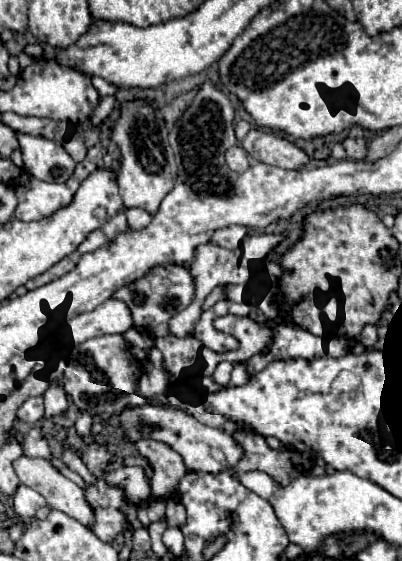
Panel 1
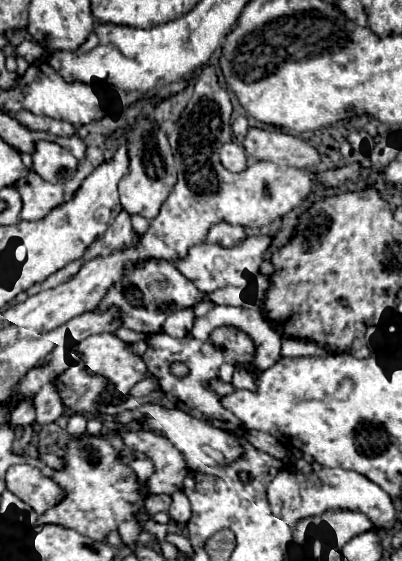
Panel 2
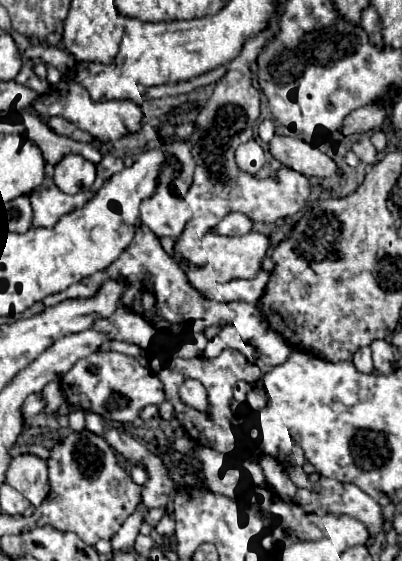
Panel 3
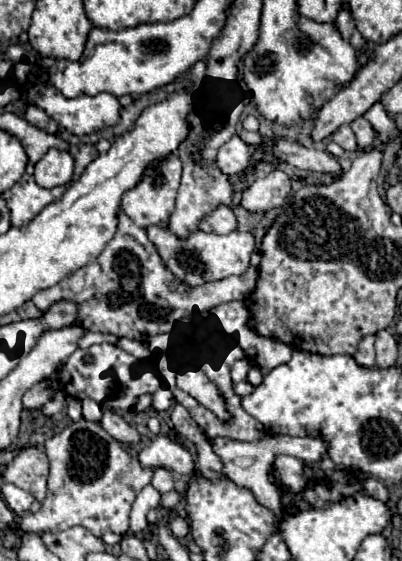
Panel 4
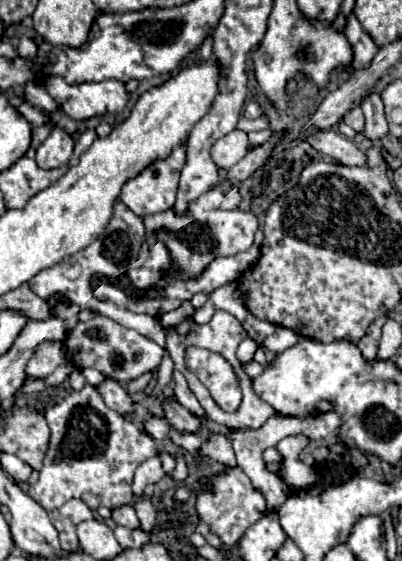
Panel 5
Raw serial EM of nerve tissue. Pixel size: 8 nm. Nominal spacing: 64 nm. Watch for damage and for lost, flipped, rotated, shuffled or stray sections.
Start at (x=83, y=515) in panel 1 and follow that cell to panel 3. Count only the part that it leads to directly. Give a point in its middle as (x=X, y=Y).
(x=29, y=474)

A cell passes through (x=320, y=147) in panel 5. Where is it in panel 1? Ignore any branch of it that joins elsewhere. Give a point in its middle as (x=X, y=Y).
(x=280, y=152)

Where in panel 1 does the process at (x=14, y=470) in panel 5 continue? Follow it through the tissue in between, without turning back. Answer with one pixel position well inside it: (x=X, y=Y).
(x=26, y=502)

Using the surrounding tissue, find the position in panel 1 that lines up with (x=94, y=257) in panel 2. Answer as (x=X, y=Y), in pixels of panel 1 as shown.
(x=94, y=256)

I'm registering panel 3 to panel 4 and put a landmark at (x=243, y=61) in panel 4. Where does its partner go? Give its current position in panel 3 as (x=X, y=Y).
(x=267, y=64)

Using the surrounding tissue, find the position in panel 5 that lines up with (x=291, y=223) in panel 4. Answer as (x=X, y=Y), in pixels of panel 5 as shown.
(x=299, y=204)

